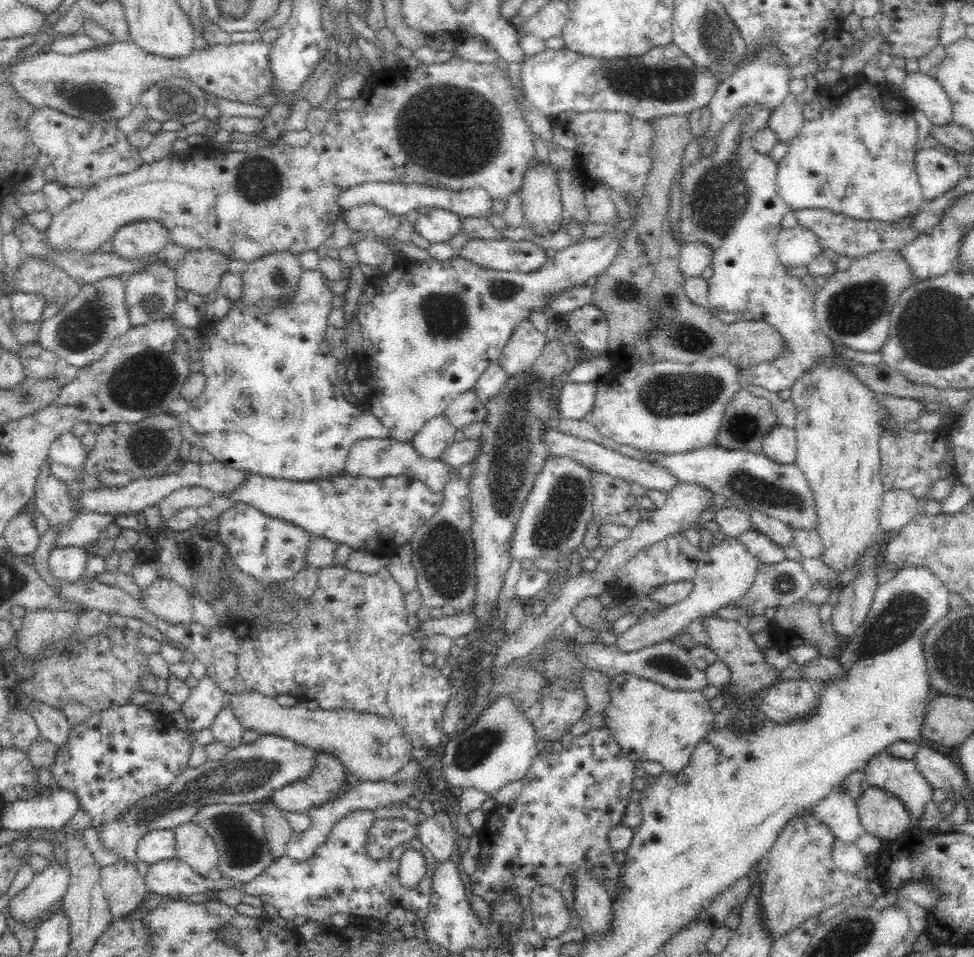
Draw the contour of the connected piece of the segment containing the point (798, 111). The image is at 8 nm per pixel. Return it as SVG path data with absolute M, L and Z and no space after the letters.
M789 93L782 104L772 111L767 128L776 134L778 143L789 143L798 134L804 120L802 107L802 98Z

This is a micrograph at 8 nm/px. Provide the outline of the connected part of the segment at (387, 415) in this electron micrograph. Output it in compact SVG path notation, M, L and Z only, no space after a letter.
M606 233L600 235L600 238L586 238L578 245L572 245L564 250L560 250L557 254L546 262L540 270L532 272L532 274L524 274L522 272L500 272L499 270L483 267L468 258L450 258L449 260L436 260L432 257L428 260L415 260L402 257L396 263L393 270L387 273L381 272L377 276L369 277L368 282L363 290L363 294L359 298L358 311L356 317L362 325L362 349L354 358L360 362L359 379L369 388L368 396L365 399L365 406L371 410L371 413L388 429L389 437L402 442L410 442L413 436L429 421L429 419L440 416L446 412L446 408L450 404L450 400L458 394L463 394L466 390L470 390L476 385L476 381L480 375L486 370L486 367L493 362L499 360L502 348L507 345L508 339L517 325L518 321L528 319L528 309L538 308L547 312L547 300L552 293L556 291L582 284L590 278L590 276L599 276L614 260L619 256L622 249L623 238L614 235L614 233Z

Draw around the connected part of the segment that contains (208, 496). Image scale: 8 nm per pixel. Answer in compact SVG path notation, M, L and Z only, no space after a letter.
M188 485L165 496L160 502L156 502L155 506L159 508L160 516L166 522L170 518L170 512L187 506L198 508L199 506L209 505L215 495L211 490L202 486Z

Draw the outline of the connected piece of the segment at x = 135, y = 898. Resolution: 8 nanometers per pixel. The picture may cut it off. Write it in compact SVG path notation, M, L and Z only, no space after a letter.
M118 860L102 867L100 882L106 895L111 916L123 916L142 906L149 893L145 879L140 877L133 862Z

